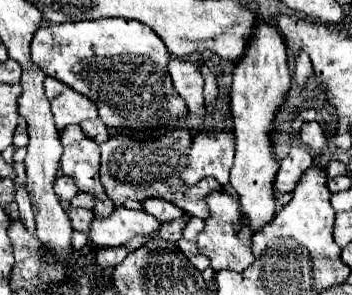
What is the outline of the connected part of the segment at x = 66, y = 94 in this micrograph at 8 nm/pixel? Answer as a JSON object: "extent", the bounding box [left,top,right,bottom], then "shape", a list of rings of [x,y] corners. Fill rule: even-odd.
{"extent":[45,77,97,131],"shape":[[[47,77],[45,79],[45,89],[63,89],[55,97],[51,97],[51,111],[57,123],[57,129],[63,131],[67,125],[77,125],[85,119],[95,119],[97,117],[97,107],[93,101],[87,97],[81,97],[77,91],[71,87],[63,85],[61,81]]]}

